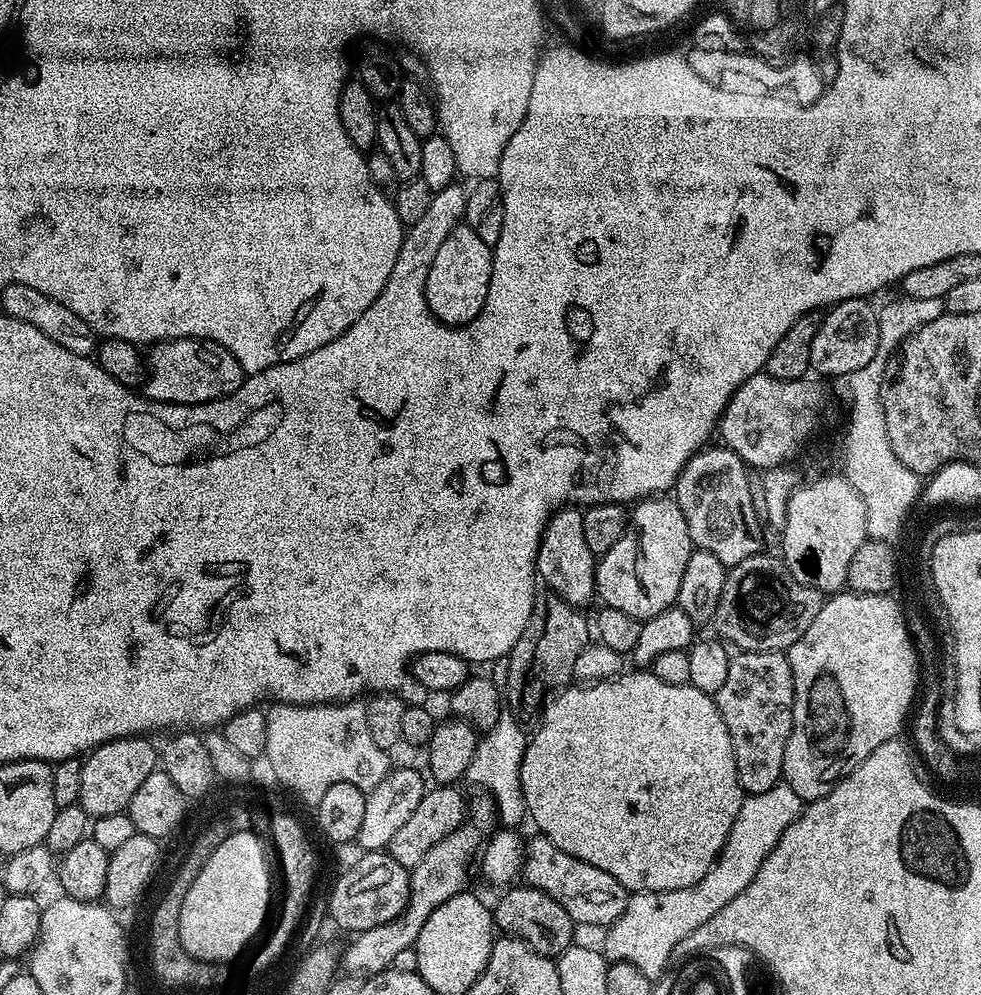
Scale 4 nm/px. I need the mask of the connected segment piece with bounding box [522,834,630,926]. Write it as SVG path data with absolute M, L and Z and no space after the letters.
M533 836L533 840L527 841L522 869L522 880L527 887L541 888L543 892L550 894L550 898L557 900L577 926L607 926L622 915L628 905L630 893L622 886L622 882L618 882L618 878L606 874L606 870L598 870L598 866L590 866L590 862L582 862L566 854L566 850L558 850L558 846L554 846L554 842L544 836Z

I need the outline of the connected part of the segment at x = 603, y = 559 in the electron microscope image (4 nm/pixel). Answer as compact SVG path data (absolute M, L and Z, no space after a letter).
M657 494L639 501L631 509L628 528L622 538L618 538L618 542L614 542L614 546L610 546L610 550L606 550L606 554L597 559L596 596L601 600L599 603L606 608L622 610L642 622L654 618L654 614L662 614L662 610L676 604L678 590L682 586L682 574L686 574L686 562L690 562L692 551L694 545L687 529L686 518L675 499Z

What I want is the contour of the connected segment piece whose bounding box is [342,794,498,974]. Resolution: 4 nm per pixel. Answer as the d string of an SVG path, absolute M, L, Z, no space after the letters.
M480 794L476 801L471 801L466 812L466 822L461 824L454 834L448 834L418 862L418 866L411 869L411 888L409 890L408 908L398 914L393 921L385 925L376 926L359 933L356 940L342 954L342 968L345 973L375 974L392 967L394 958L402 950L413 947L422 934L422 926L426 926L426 918L442 906L442 902L450 902L459 892L465 891L468 885L468 871L473 871L474 861L483 849L486 838L491 836L498 824L498 813L495 800Z

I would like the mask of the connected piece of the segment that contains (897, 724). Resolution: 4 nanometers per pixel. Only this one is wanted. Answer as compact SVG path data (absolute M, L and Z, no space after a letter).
M851 590L829 595L821 603L814 622L806 626L806 634L787 649L794 678L794 706L782 780L798 794L801 802L822 798L838 781L866 762L882 742L897 739L904 719L907 721L913 711L918 696L916 645L905 619L905 609L892 598L888 594L879 596Z

